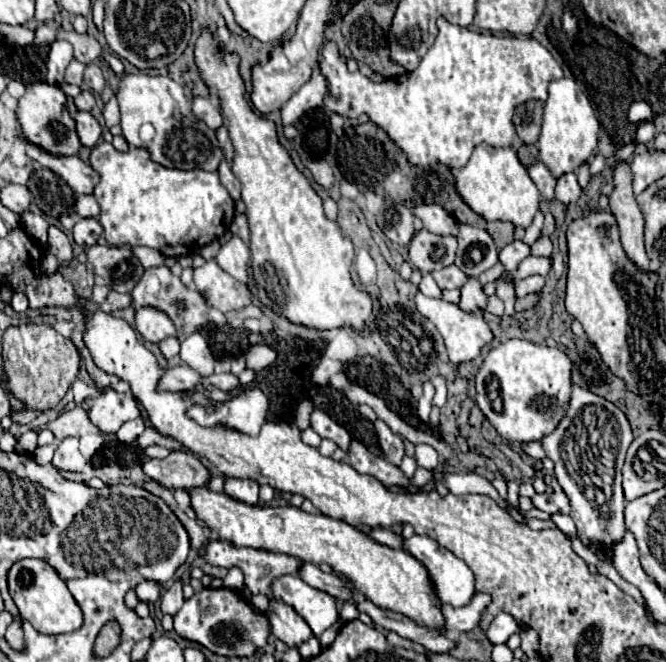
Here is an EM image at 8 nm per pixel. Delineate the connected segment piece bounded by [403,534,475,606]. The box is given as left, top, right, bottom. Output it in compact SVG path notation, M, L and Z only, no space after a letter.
M413 534L411 538L403 538L403 550L409 552L413 558L417 558L425 566L425 570L431 578L431 584L435 586L435 594L437 594L439 602L451 604L451 606L465 606L471 600L471 596L475 592L473 572L453 552L439 546L435 540L427 538L425 534Z

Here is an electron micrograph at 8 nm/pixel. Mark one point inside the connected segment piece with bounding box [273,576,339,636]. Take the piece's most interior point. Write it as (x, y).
(318, 609)

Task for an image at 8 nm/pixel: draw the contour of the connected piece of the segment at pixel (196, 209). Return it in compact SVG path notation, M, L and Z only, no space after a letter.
M99 142L93 152L89 164L101 174L101 182L95 186L93 196L101 206L99 222L105 230L105 240L111 246L149 246L159 250L165 256L181 258L185 254L193 254L207 246L211 240L221 238L233 220L235 202L229 196L227 188L221 184L217 172L205 170L171 170L147 158L147 150L129 148L127 152L117 152L111 144Z

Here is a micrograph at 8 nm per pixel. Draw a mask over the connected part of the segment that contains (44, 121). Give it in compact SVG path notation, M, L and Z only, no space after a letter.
M45 82L27 84L27 90L23 98L19 98L15 114L27 142L55 156L75 156L79 152L81 142L75 130L75 120L67 112L67 96L59 86L51 86Z

